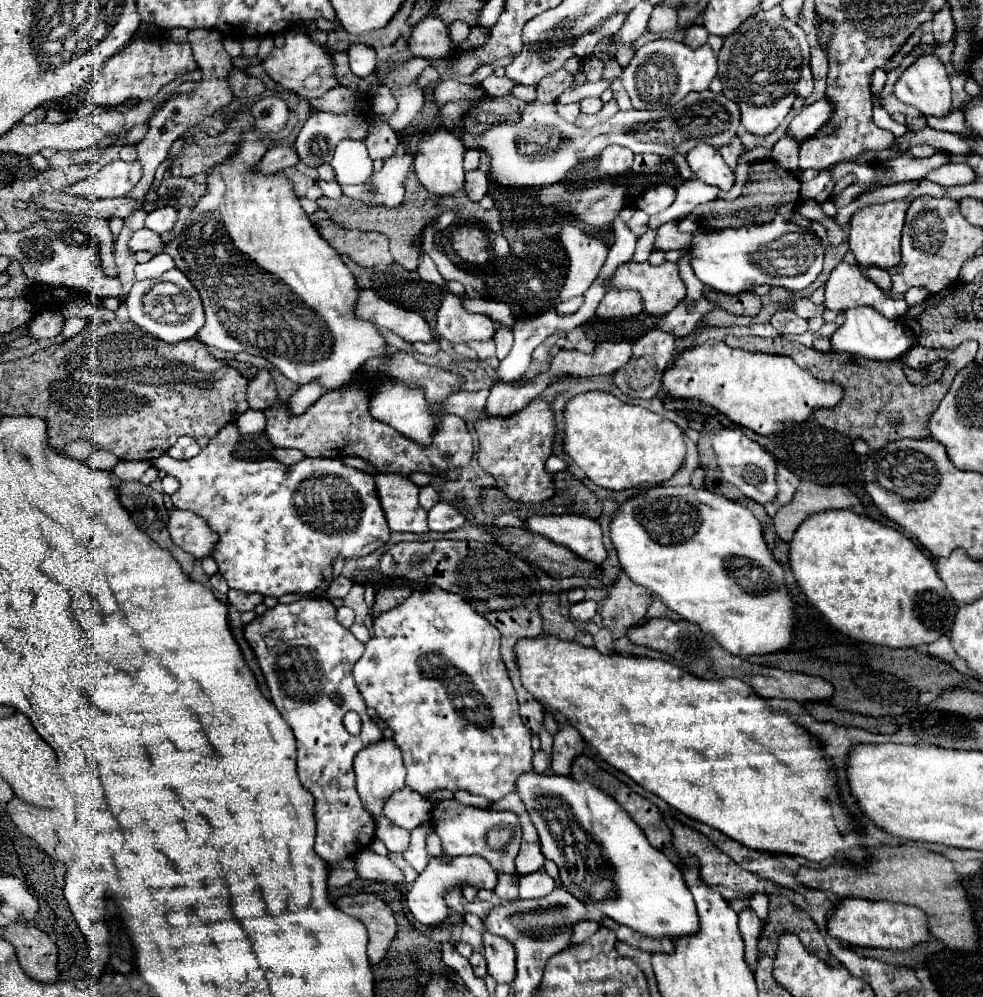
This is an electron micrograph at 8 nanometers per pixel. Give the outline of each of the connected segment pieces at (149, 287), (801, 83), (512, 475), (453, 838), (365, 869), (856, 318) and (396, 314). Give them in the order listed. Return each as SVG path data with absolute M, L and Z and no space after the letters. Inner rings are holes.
M171 269L157 279L137 281L131 287L125 305L129 309L129 317L133 323L137 323L143 331L149 331L153 337L165 343L177 343L181 339L189 339L193 337L193 327L201 327L205 323L205 313L199 293L179 269Z
M781 7L771 11L759 11L749 17L733 35L725 37L725 43L719 51L719 79L723 83L723 95L735 101L741 109L741 123L753 135L769 135L775 131L785 115L789 113L797 97L809 97L813 91L813 75L809 69L809 43L805 33L797 23L791 23L783 17Z
M543 399L531 401L521 413L513 417L483 417L475 421L479 433L479 465L497 481L497 487L513 501L541 503L549 499L553 489L553 477L545 471L545 461L551 455L555 421L551 405Z
M443 799L435 803L433 809L433 829L443 843L443 851L451 857L457 855L479 855L491 863L497 873L517 873L515 857L521 845L521 827L513 811L495 811L495 809L477 809L463 805L457 799Z
M365 849L353 857L353 869L359 879L379 881L379 883L401 883L403 873L383 855Z
M861 305L855 309L845 309L843 311L843 325L831 335L831 351L835 353L851 353L851 355L861 355L873 361L895 361L901 359L911 351L915 345L913 335L909 335L907 327L897 321L889 321L885 315L875 311L869 305Z
M373 289L359 291L357 303L355 303L355 315L359 319L365 319L377 325L377 329L387 327L389 331L397 333L401 339L411 343L433 339L433 331L429 323L417 311L387 303L385 299L377 297Z

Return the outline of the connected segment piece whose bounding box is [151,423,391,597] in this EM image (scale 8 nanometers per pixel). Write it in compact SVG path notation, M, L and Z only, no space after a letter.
M227 423L225 427L221 427L221 431L207 443L207 447L201 449L201 453L197 457L179 461L179 459L173 459L173 457L169 457L165 453L159 459L151 461L151 465L157 467L157 469L161 469L161 471L165 471L167 475L173 475L173 477L179 479L181 487L179 487L177 493L171 495L173 505L177 509L187 509L187 511L193 511L193 513L201 515L207 521L209 529L211 531L217 531L219 543L215 543L215 549L211 551L211 557L215 559L215 563L219 567L219 573L227 579L227 583L229 583L231 589L239 589L239 591L245 591L245 593L261 593L261 595L271 595L271 597L281 597L285 593L309 593L309 591L319 589L323 585L323 569L333 567L339 557L343 561L365 557L365 555L377 551L379 547L383 547L389 541L389 537L391 537L391 531L387 527L383 509L381 509L379 499L377 499L377 491L375 491L373 479L371 479L369 473L359 471L359 469L353 469L353 467L345 465L341 459L311 459L311 457L305 457L299 463L283 465L281 461L277 461L277 459L271 457L271 443L269 443L269 437L265 433L241 435L239 433L239 427L235 423Z

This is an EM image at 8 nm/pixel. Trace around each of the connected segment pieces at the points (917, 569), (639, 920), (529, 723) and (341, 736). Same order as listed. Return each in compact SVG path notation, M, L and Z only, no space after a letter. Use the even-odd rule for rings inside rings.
M849 509L845 511L819 511L817 515L805 519L805 523L801 523L801 527L797 527L797 535L793 535L793 539L789 541L789 565L791 571L795 575L795 581L799 585L799 589L807 595L809 603L823 613L823 617L843 635L855 639L855 641L863 641L863 643L871 643L871 645L885 645L885 647L893 647L893 649L901 649L901 647L915 647L915 645L923 645L923 643L931 643L937 637L941 637L943 633L947 633L953 625L953 615L957 611L957 605L953 607L953 597L949 595L949 591L945 589L943 581L939 579L933 561L911 541L907 539L903 533L899 533L897 529L891 529L887 525L881 525L879 521L873 521L869 517L857 515Z
M527 773L517 781L517 793L527 805L531 821L541 839L541 851L547 859L555 861L563 879L563 887L573 893L579 901L599 901L595 905L603 915L613 921L627 925L629 929L643 933L649 939L679 939L685 935L695 935L699 925L699 915L695 909L695 901L691 891L685 885L683 873L677 865L669 861L669 857L651 847L645 839L645 833L629 819L629 815L613 801L613 797L605 795L591 783L573 781L571 777L559 775L543 775L543 773Z
M413 541L413 543L397 543L381 557L381 573L389 577L399 577L411 583L421 585L437 585L449 593L461 595L479 615L489 619L493 627L501 633L501 657L509 669L511 681L515 685L519 697L519 713L525 727L539 735L543 729L543 709L541 705L521 687L519 671L515 665L513 645L521 637L537 637L543 633L543 617L539 613L541 587L535 569L525 559L517 559L517 555L509 555L497 543L483 541Z
M311 599L311 601L295 601L295 603L279 603L277 607L269 609L263 617L257 617L245 627L245 639L251 643L261 671L267 679L271 701L277 707L277 711L283 715L283 719L289 723L289 727L295 733L297 739L297 771L301 777L301 783L311 791L315 797L315 817L317 817L317 839L315 839L315 853L325 859L329 865L341 863L343 859L353 857L357 851L365 849L373 839L375 821L373 817L363 809L359 793L355 789L355 773L353 773L353 757L367 745L373 745L383 739L383 731L375 725L373 719L365 713L365 701L361 699L361 693L357 691L355 679L353 679L353 665L363 653L363 643L347 629L341 627L335 619L335 605L325 599ZM265 639L275 639L275 647L267 647ZM347 711L357 711L361 715L361 733L351 735L347 733L343 725L343 715Z

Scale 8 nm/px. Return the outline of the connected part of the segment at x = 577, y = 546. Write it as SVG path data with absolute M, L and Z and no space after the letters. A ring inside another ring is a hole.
M533 515L525 519L525 529L569 547L569 551L581 555L587 563L599 565L607 557L601 529L593 519L579 515Z

